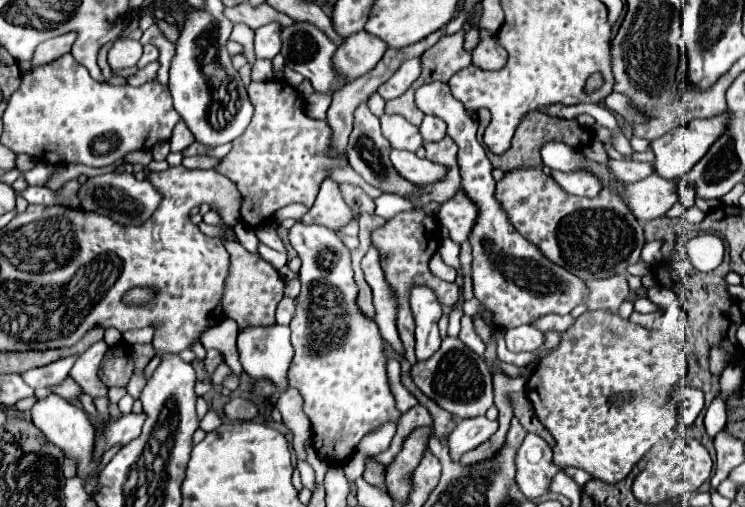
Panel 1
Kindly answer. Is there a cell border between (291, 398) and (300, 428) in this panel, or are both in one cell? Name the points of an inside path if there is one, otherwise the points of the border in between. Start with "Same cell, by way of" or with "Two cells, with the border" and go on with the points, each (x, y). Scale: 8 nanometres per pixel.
Same cell, by way of (292, 413)

